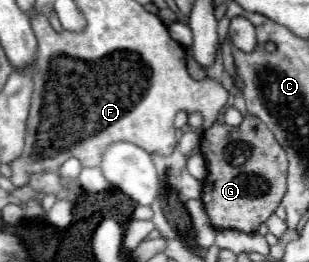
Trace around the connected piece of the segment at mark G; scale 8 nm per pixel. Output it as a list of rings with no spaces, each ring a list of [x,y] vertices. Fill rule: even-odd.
[[[247,114],[239,126],[215,122],[203,132],[201,154],[209,164],[201,200],[211,226],[255,234],[275,212],[287,190],[287,156],[273,132],[253,114]]]

